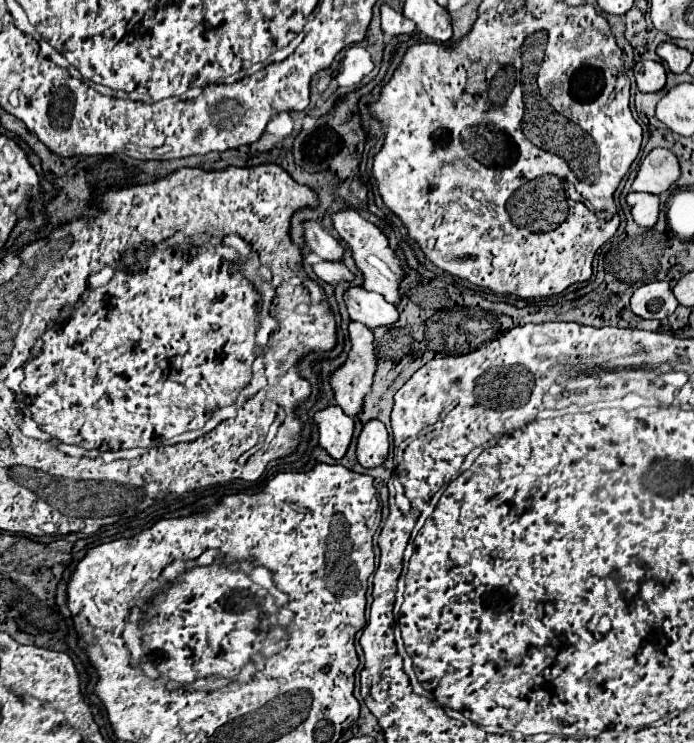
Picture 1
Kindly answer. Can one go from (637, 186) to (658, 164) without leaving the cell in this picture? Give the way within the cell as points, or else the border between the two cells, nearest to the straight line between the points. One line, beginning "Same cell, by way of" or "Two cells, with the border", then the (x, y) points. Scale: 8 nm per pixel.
Same cell, by way of (652, 179)

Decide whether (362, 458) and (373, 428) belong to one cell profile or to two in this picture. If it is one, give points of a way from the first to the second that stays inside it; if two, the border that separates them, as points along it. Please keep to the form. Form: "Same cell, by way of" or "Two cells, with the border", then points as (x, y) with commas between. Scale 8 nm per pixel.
Same cell, by way of (372, 445)

